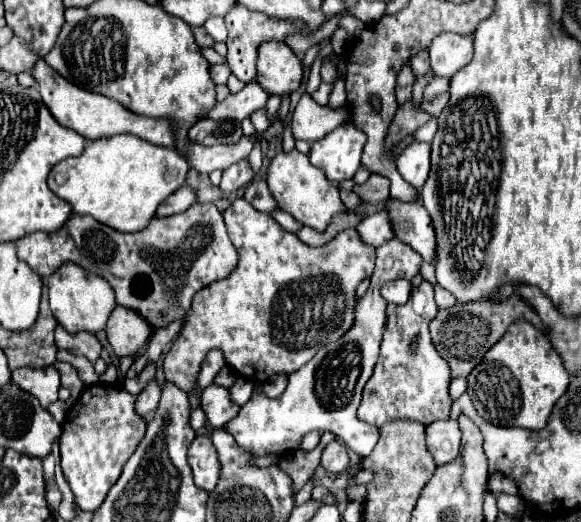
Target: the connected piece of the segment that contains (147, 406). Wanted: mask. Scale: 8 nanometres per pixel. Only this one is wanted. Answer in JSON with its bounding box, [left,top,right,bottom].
[135,380,161,418]

